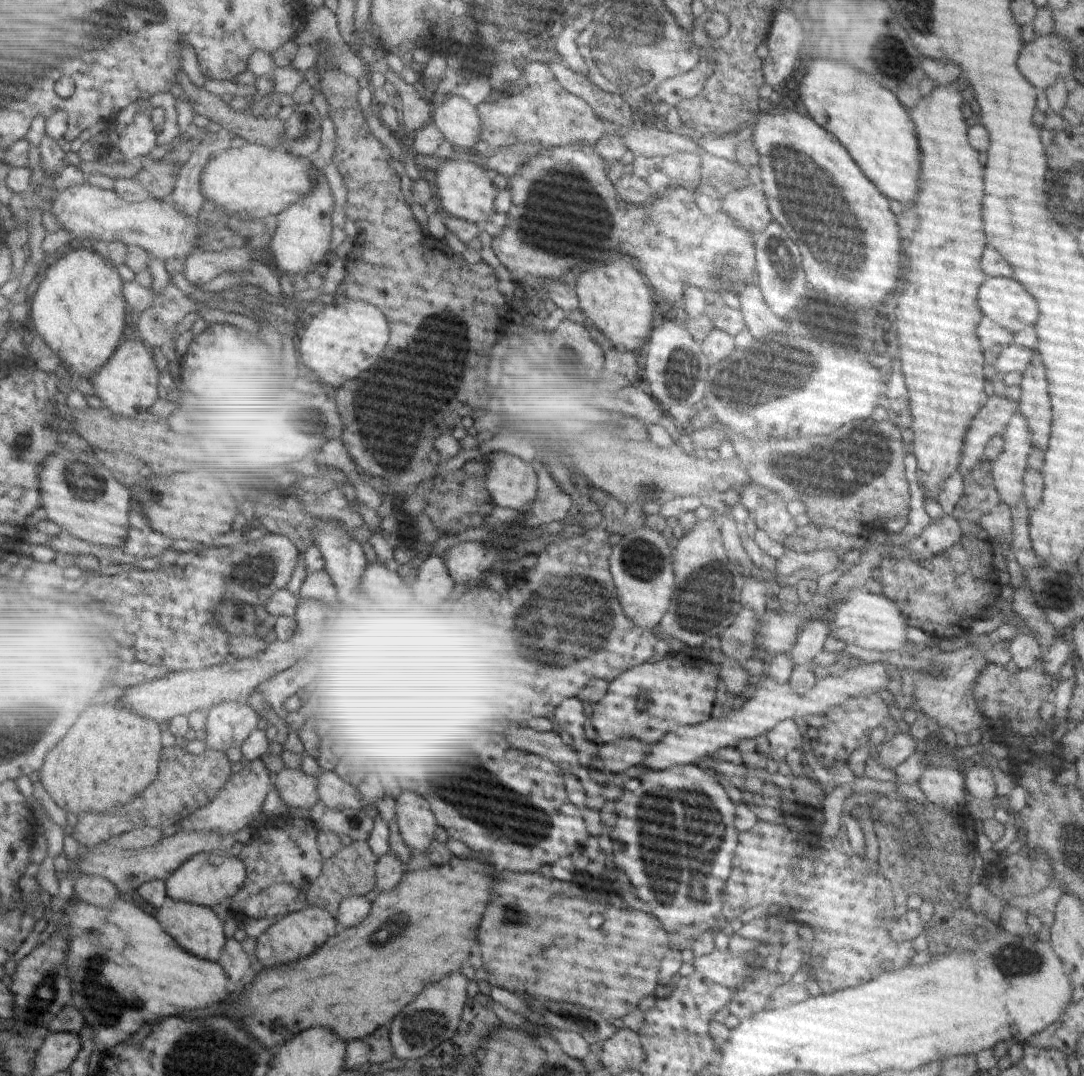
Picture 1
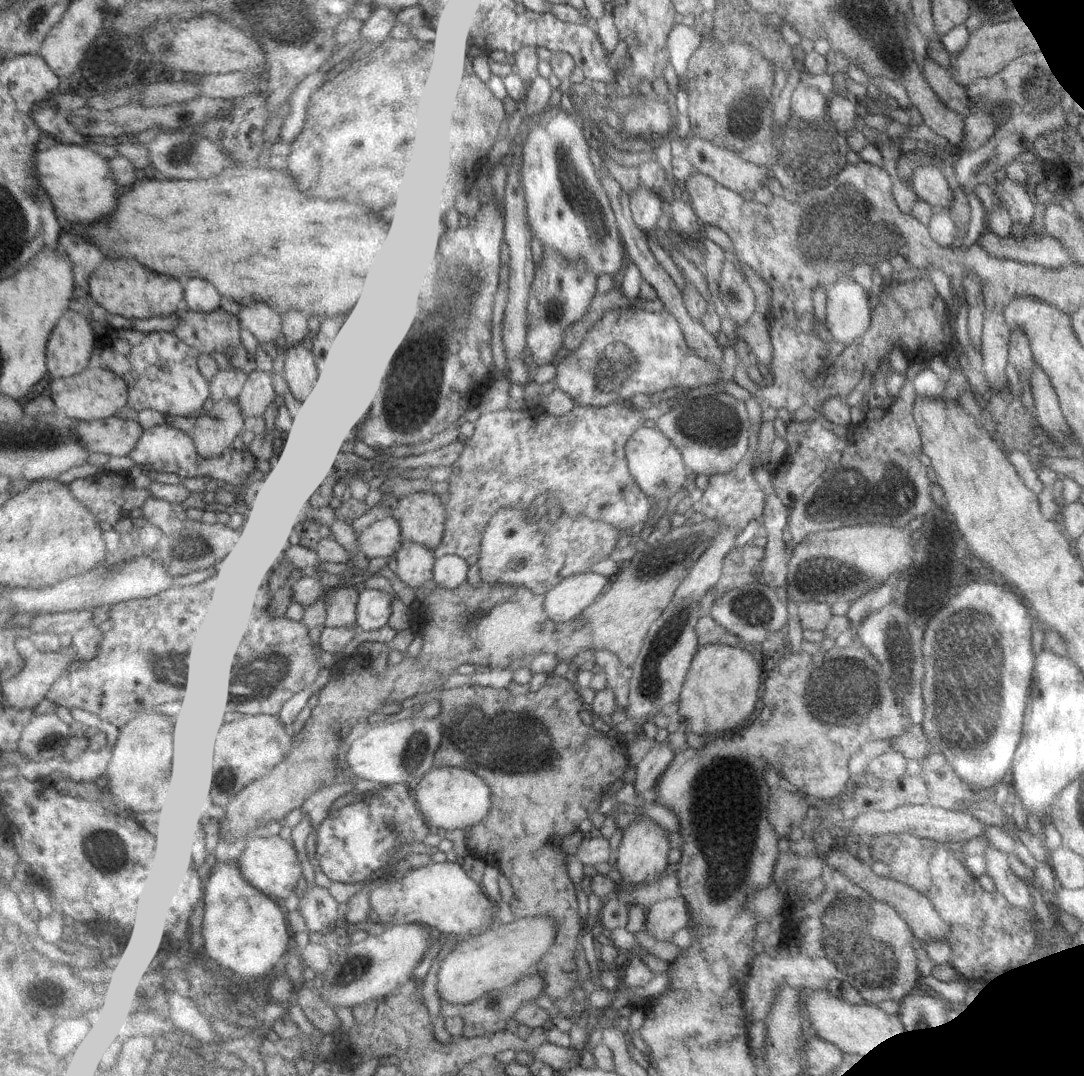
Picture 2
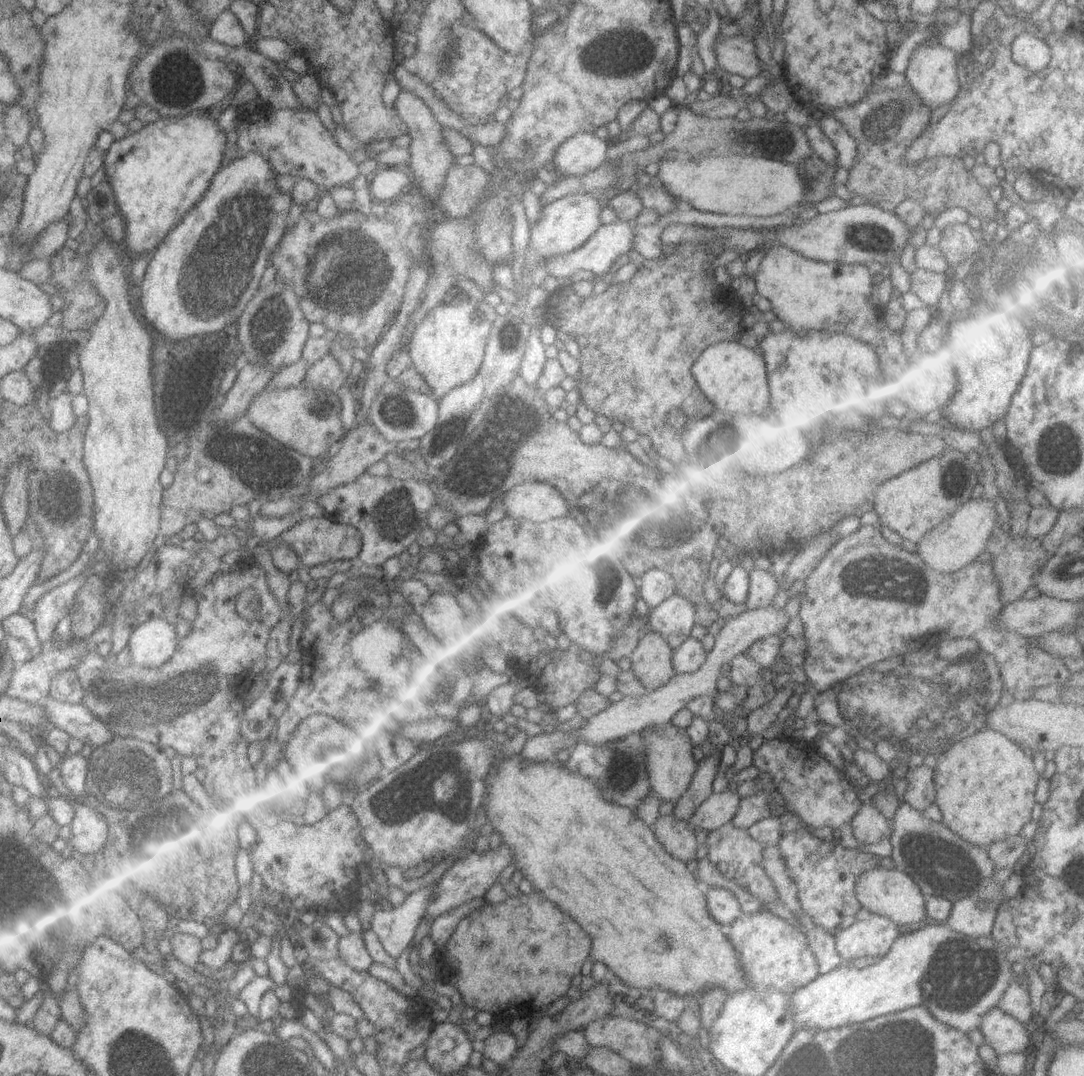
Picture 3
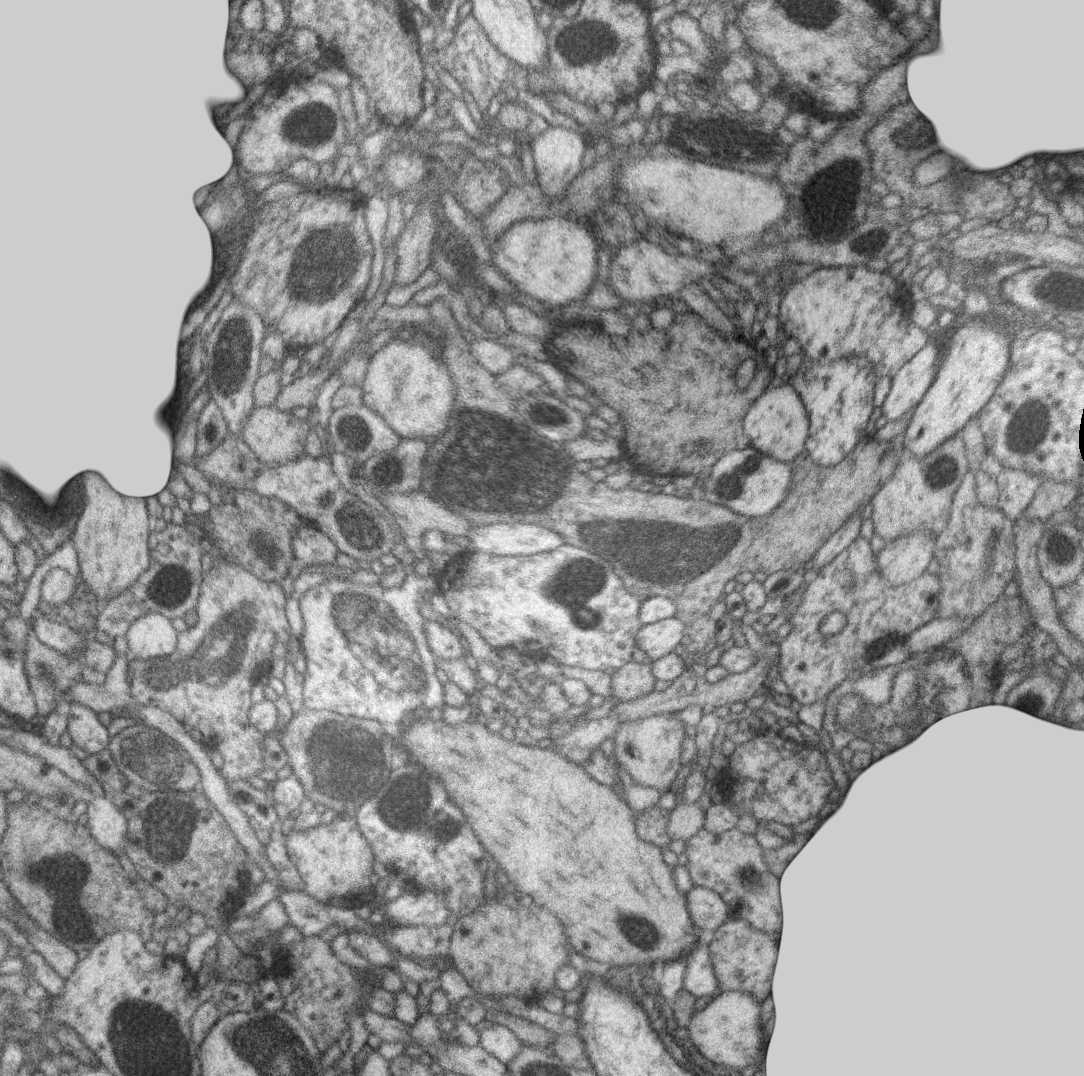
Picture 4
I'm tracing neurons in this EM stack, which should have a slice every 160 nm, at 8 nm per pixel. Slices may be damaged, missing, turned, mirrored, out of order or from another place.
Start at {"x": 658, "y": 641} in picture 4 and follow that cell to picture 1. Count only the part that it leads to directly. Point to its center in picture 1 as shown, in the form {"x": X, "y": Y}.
{"x": 386, "y": 589}

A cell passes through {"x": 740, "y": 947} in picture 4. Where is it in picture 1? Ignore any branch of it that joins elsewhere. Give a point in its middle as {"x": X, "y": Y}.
{"x": 296, "y": 935}

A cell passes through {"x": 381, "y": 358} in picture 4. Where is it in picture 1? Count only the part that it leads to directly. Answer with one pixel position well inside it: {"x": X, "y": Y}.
{"x": 615, "y": 298}

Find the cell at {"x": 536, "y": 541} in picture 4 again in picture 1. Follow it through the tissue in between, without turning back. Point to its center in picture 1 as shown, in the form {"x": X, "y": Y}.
{"x": 511, "y": 482}

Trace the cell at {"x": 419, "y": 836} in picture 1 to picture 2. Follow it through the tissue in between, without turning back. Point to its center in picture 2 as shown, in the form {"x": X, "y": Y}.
{"x": 299, "y": 370}

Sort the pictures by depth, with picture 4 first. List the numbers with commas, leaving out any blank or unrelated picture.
4, 3, 2, 1

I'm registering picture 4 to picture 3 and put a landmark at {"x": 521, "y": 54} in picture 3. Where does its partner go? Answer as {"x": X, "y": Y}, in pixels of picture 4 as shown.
{"x": 519, "y": 36}

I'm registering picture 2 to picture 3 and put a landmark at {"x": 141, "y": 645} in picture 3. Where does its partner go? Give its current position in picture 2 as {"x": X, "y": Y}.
{"x": 868, "y": 282}

